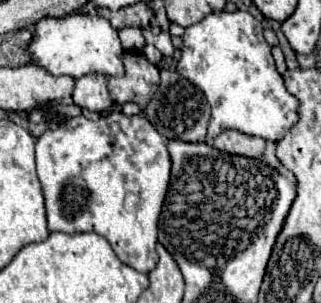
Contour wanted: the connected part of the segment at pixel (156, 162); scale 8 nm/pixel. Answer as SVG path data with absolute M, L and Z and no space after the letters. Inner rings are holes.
M111 112L101 116L97 122L87 120L85 116L75 116L37 138L35 162L45 196L47 226L51 232L95 232L109 240L119 260L131 268L145 274L155 268L155 262L159 260L155 252L157 222L169 186L171 160L167 154L167 138L153 128L145 114L125 116L123 112Z

